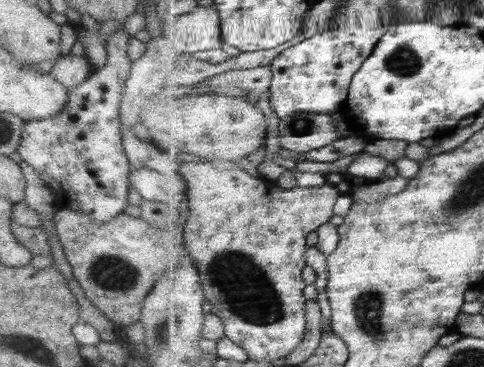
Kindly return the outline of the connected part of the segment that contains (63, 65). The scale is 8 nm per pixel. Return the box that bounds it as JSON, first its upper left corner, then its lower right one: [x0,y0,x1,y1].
[49,53,91,91]

